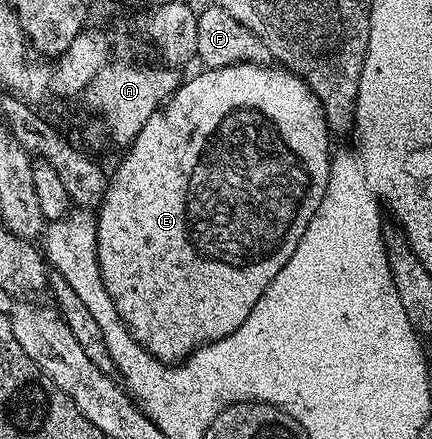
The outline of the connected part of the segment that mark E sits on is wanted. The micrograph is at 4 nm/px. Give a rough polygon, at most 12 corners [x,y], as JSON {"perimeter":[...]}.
{"perimeter":[[203,69],[97,206],[164,363],[237,331],[329,183],[306,81]]}

